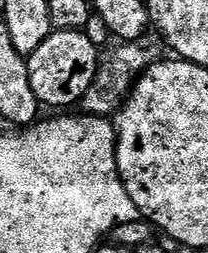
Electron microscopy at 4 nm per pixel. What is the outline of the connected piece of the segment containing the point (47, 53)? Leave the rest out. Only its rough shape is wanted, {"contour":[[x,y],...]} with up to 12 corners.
{"contour":[[52,32],[27,58],[42,106],[75,106],[99,66],[88,32]]}

